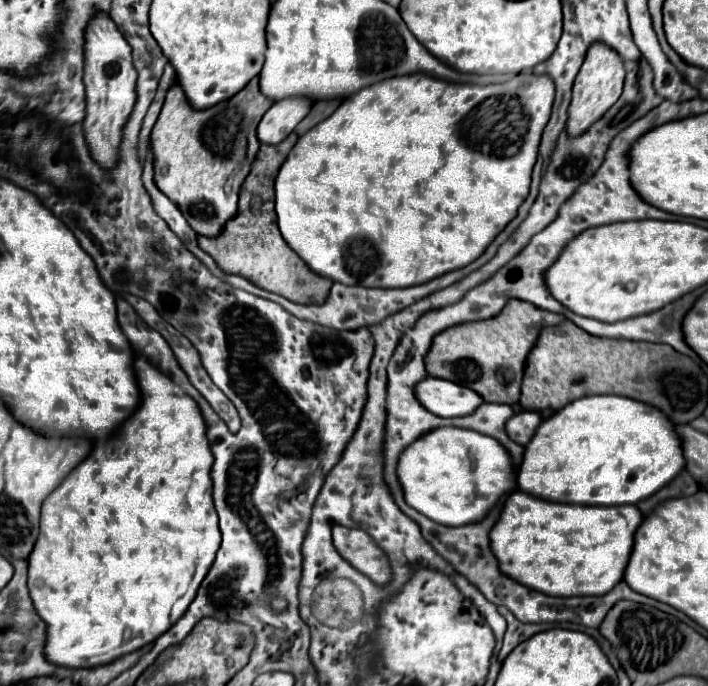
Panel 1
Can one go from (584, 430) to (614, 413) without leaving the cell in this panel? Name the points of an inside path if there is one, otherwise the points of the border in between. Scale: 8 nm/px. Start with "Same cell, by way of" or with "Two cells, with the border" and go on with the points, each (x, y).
Same cell, by way of (601, 430)

